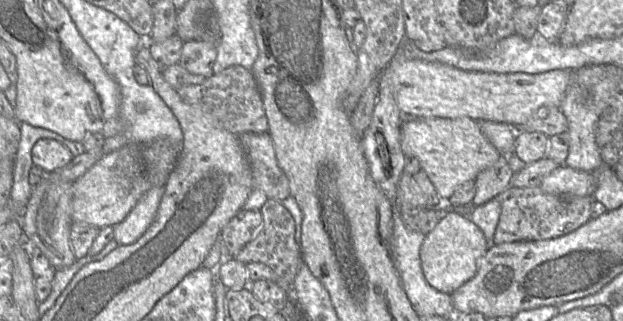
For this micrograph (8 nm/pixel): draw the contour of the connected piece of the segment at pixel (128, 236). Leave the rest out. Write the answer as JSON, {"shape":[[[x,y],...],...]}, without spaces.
{"shape":[[[152,186],[139,200],[126,218],[114,227],[114,239],[119,245],[130,245],[136,242],[152,224],[164,186]]]}

